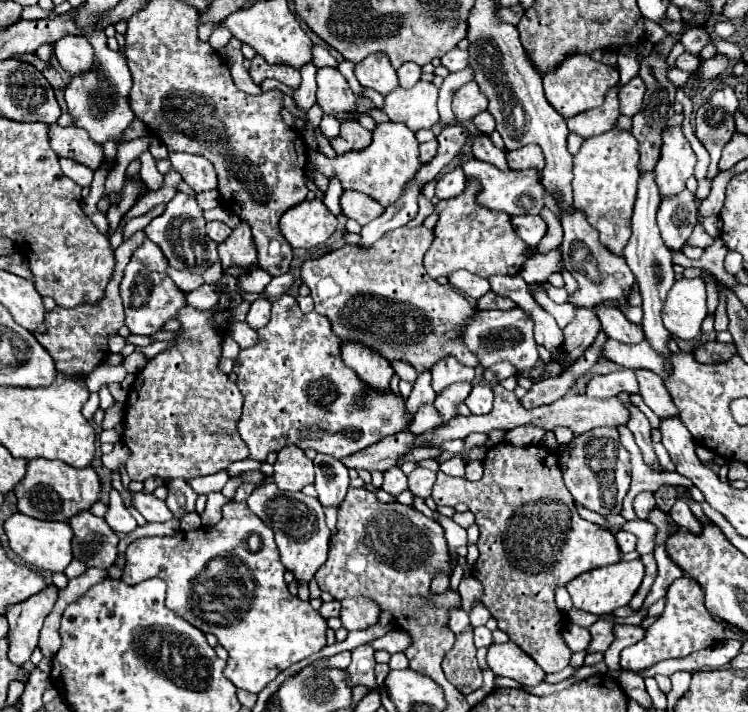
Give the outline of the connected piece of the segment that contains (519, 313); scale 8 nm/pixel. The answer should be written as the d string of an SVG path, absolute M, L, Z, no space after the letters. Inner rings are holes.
M512 308L506 312L500 310L488 310L488 312L476 312L468 322L462 326L462 342L468 346L468 350L474 350L480 366L488 368L496 362L510 362L518 372L524 372L528 368L534 368L538 364L538 350L536 340L532 336L532 322L526 316L524 310Z

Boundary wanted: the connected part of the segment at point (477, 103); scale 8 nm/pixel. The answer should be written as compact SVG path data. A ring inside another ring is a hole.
M468 82L464 84L452 98L452 110L456 114L456 120L460 124L466 124L468 120L472 120L476 114L484 112L488 106L486 96L480 92L476 82Z

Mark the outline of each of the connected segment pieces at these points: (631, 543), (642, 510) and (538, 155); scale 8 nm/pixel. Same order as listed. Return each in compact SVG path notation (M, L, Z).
M616 532L616 542L622 552L632 552L636 548L636 536L630 532Z
M640 492L636 498L634 498L634 510L638 514L638 518L646 520L648 518L648 512L656 506L656 500L654 500L654 494L652 492Z
M536 144L512 150L512 152L508 152L508 166L512 170L536 170L538 174L542 174L544 154L542 154L540 146L536 146Z

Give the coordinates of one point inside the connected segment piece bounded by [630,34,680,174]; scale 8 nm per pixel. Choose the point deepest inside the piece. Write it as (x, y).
(647, 125)

